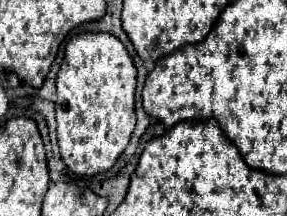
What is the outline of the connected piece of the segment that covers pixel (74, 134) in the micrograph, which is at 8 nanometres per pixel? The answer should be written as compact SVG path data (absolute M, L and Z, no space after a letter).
M80 33L68 41L56 77L56 121L60 155L72 173L104 173L124 153L136 125L134 91L136 67L114 35Z

